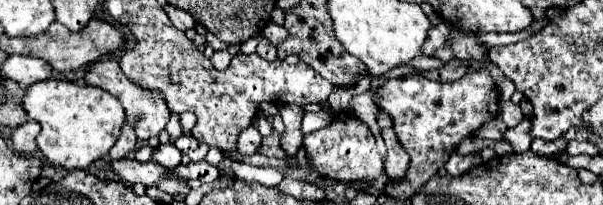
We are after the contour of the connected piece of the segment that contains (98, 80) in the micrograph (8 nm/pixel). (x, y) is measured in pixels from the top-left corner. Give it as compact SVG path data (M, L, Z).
M102 58L102 60L94 62L94 64L88 68L84 80L86 80L86 84L90 84L90 86L100 86L102 90L108 90L110 94L114 94L114 96L120 100L120 104L124 106L126 118L138 118L138 140L148 140L148 138L152 138L152 136L158 136L158 134L164 130L164 126L166 126L166 122L168 122L168 118L170 118L170 110L166 110L166 104L162 102L162 98L158 98L158 94L148 94L148 90L138 90L138 88L122 74L122 70L120 70L120 66L118 66L116 60L112 60L112 58Z

